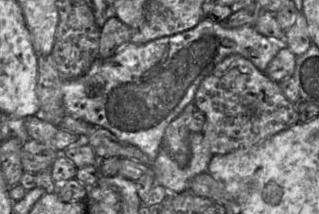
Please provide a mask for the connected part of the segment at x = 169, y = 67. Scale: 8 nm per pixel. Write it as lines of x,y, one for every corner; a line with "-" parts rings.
202,19
196,26
183,32
143,44
128,42
113,56
97,58
84,75
63,81
65,110
68,115
109,130
120,140
136,146
154,160
161,149
166,128
182,113
186,105
193,102
200,83
218,63
229,55
238,54
264,72
284,43
284,39
264,36
250,25
226,28
215,21

